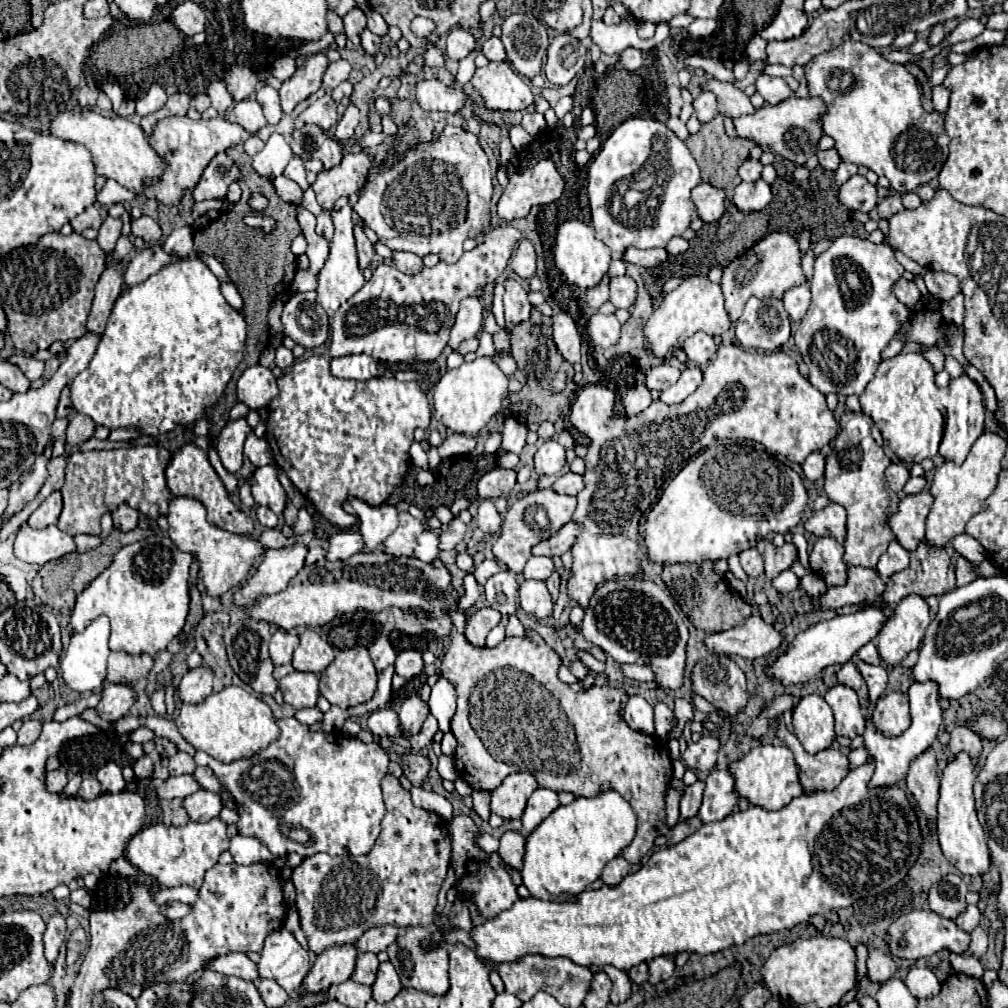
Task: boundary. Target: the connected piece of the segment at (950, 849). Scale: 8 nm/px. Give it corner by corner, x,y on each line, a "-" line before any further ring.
960,753
958,757
950,759
946,769
942,771
942,781
940,781
938,839
940,839
944,857
962,875
984,875
990,869
990,853
986,845
986,835
974,809
974,793
972,793
974,779
976,779
974,761
966,753

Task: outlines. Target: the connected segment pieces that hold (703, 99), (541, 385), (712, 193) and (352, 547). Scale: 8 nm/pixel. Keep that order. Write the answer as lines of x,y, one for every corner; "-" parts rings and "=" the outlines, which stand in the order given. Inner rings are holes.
700,93
696,99
694,99
694,117
698,117
700,123
708,123
716,117
716,97
714,93
=
530,321
524,325
524,327
516,327
514,329
514,335
512,335
512,357
514,361
518,363
518,369
520,371
526,371
526,385
516,393
512,395
512,413
520,419
524,419
526,423
544,423
544,421
552,421
556,423
558,419
562,419
564,415
568,415
570,411
570,401
572,401
572,395
576,391
574,383
572,383
572,375
574,375
574,369
572,365
556,351
556,345
552,343
552,337
548,335
548,327
544,327
544,331
540,329
540,325
532,325
-
556,371
564,371
568,375
568,385
564,391
560,393
554,393
552,391
552,379
556,375
-
530,405
534,405
536,409
530,411
=
700,183
692,189
692,201
696,203
698,215
704,223
714,223
724,215
726,191
716,189
710,183
=
358,531
354,533
338,533
330,537
330,547
326,553
328,561
344,561
356,553
360,553
364,547
362,535

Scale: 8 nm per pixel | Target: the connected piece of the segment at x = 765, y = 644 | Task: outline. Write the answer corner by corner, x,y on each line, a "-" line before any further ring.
752,615
742,625
708,635
704,639
704,645
714,653
756,659
780,649
782,635
776,627
764,623
762,617

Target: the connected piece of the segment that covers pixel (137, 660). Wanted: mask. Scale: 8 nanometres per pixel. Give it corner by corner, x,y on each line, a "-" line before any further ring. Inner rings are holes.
110,653
108,657
108,683
128,683
134,687
142,677
148,677
152,671
154,659
150,655
128,655
128,653

